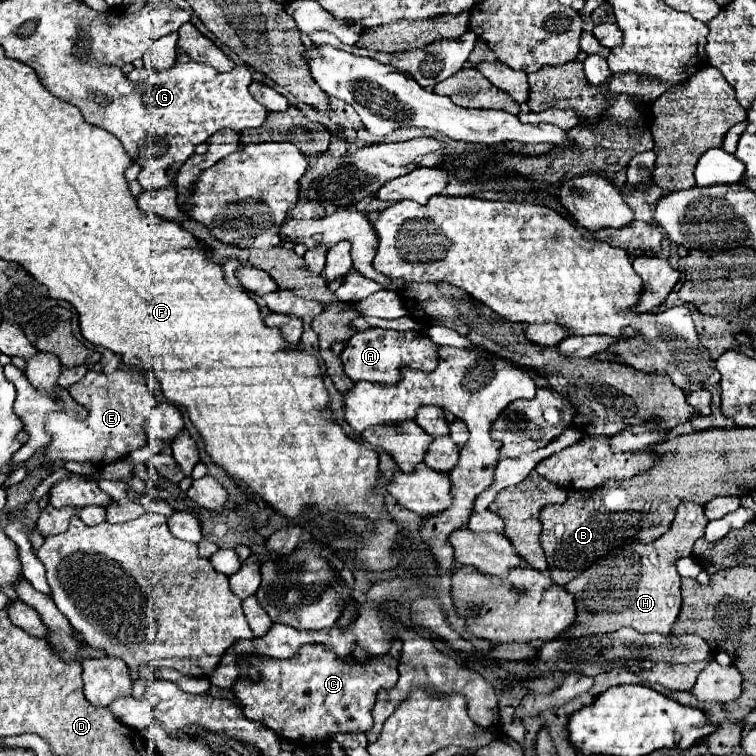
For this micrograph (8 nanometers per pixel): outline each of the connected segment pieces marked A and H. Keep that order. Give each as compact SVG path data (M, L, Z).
M369 328L355 332L347 342L343 354L343 370L353 382L375 382L375 384L395 384L401 378L401 368L433 372L439 362L439 346L433 344L423 332L397 332L383 328Z
M679 504L675 520L671 528L657 538L655 542L643 544L643 542L629 542L623 544L615 556L599 558L589 570L581 572L577 578L573 578L565 590L571 592L577 604L577 624L565 634L565 636L587 636L587 632L615 632L621 626L631 626L637 632L657 633L667 636L671 634L671 626L677 620L679 608L681 608L681 576L675 570L675 562L679 558L691 556L695 540L699 540L707 526L707 516L703 512L703 506L699 504Z

